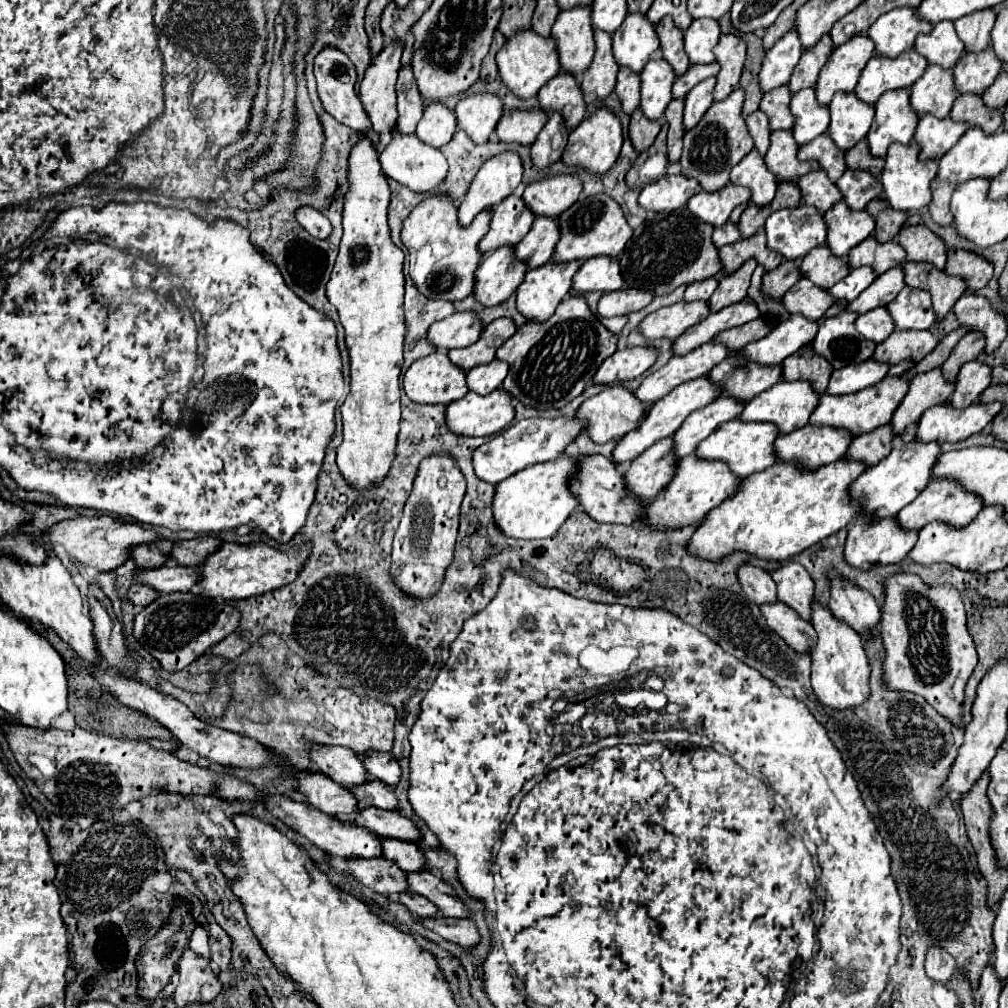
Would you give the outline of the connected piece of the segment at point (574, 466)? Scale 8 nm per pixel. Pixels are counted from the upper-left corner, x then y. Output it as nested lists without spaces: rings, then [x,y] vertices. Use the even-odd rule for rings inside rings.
[[[562,455],[556,461],[538,463],[518,471],[496,485],[494,521],[508,535],[516,539],[546,539],[552,537],[560,525],[570,517],[578,505],[576,493],[570,491],[572,475],[578,473],[578,457]]]

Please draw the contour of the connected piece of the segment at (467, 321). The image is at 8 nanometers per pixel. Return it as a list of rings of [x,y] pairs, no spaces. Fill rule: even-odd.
[[[474,311],[452,313],[448,319],[436,321],[428,331],[428,341],[438,349],[468,347],[480,339],[484,323],[476,317]]]

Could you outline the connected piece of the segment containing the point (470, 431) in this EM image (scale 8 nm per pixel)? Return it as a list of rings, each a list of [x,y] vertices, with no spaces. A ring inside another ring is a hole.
[[[502,387],[484,397],[470,391],[462,399],[448,405],[446,419],[448,429],[456,435],[488,437],[500,433],[514,419],[512,395],[508,395]]]

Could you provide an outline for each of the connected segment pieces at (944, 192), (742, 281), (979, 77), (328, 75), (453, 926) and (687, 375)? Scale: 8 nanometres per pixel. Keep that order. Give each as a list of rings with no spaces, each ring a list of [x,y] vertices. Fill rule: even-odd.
[[[940,179],[932,181],[932,203],[930,203],[930,215],[940,225],[952,225],[952,213],[950,213],[950,197],[956,187],[952,183],[944,183]]]
[[[748,259],[748,263],[744,263],[744,267],[740,267],[740,271],[734,271],[732,275],[728,275],[728,279],[720,279],[718,289],[714,291],[714,295],[708,301],[710,309],[720,311],[722,307],[728,307],[732,303],[746,299],[746,291],[750,287],[750,277],[752,277],[754,267],[756,267],[756,261]]]
[[[988,45],[980,53],[964,53],[962,59],[954,67],[954,79],[960,93],[974,93],[982,95],[988,85],[996,79],[1000,73],[1002,63],[996,59],[996,53],[992,51],[992,45]]]
[[[326,47],[314,61],[314,75],[318,81],[318,95],[320,95],[324,109],[334,119],[348,125],[352,131],[356,131],[358,135],[368,135],[370,139],[376,139],[376,133],[372,131],[370,119],[368,119],[368,115],[364,115],[364,107],[360,103],[360,97],[354,91],[356,71],[354,71],[354,65],[350,63],[350,59],[342,51],[338,51],[334,47]]]
[[[436,917],[436,919],[424,919],[422,921],[428,929],[436,931],[444,939],[464,947],[472,949],[480,943],[478,927],[470,919],[450,919],[450,917]]]
[[[710,341],[708,345],[696,347],[696,351],[690,351],[688,355],[674,355],[662,369],[654,371],[642,381],[636,391],[636,397],[644,403],[658,401],[668,395],[674,387],[692,381],[700,375],[708,375],[714,365],[728,357],[728,353],[728,347]]]

